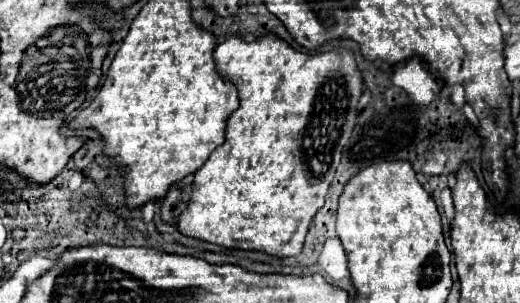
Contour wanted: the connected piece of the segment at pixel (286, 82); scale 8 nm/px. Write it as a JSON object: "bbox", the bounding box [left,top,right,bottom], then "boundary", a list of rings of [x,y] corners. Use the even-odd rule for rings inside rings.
{"bbox":[178,34,364,258],"boundary":[[[236,34],[236,36],[230,36],[224,42],[220,42],[216,46],[214,56],[216,56],[216,66],[220,68],[220,74],[228,76],[236,84],[238,94],[240,94],[240,108],[234,110],[230,114],[230,118],[228,118],[228,124],[226,124],[226,142],[220,148],[216,148],[210,154],[210,158],[206,160],[206,164],[194,174],[192,200],[190,200],[188,208],[178,218],[178,230],[184,236],[194,236],[194,238],[200,238],[200,240],[224,246],[224,248],[262,250],[262,252],[266,252],[270,256],[280,256],[280,258],[282,256],[296,256],[300,252],[300,248],[302,248],[302,242],[304,242],[304,236],[308,232],[312,216],[324,204],[324,196],[326,196],[328,186],[330,186],[330,182],[334,178],[334,172],[336,172],[336,168],[340,164],[342,150],[348,144],[350,134],[352,134],[354,124],[356,124],[356,118],[358,118],[358,100],[360,100],[362,88],[364,88],[364,80],[362,80],[362,74],[358,70],[354,52],[348,50],[348,48],[338,48],[338,50],[320,52],[316,56],[308,56],[308,54],[302,54],[302,52],[294,50],[288,42],[284,42],[276,34],[266,34],[262,38],[256,38],[254,42],[246,42],[244,38],[240,38]]]}

